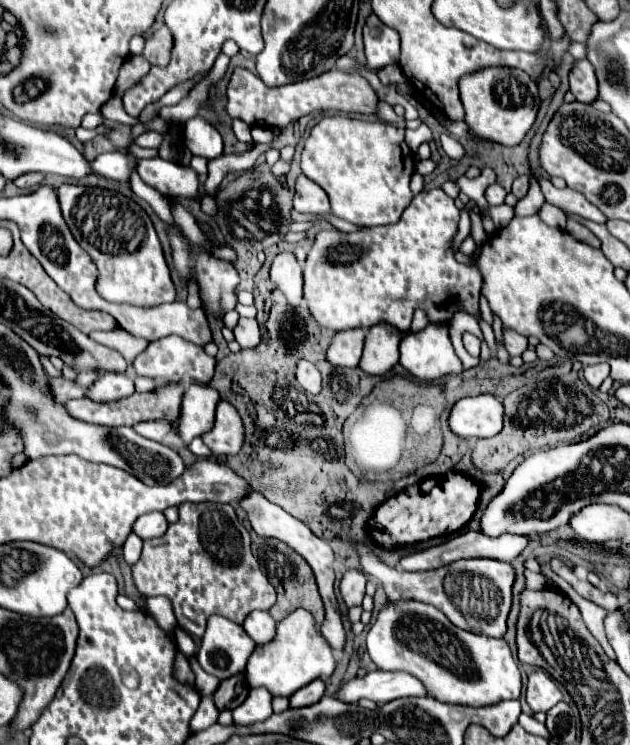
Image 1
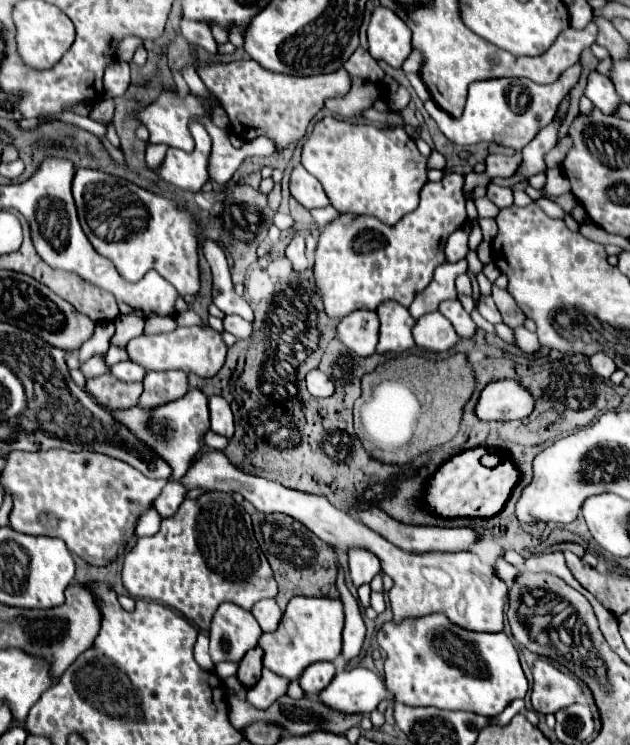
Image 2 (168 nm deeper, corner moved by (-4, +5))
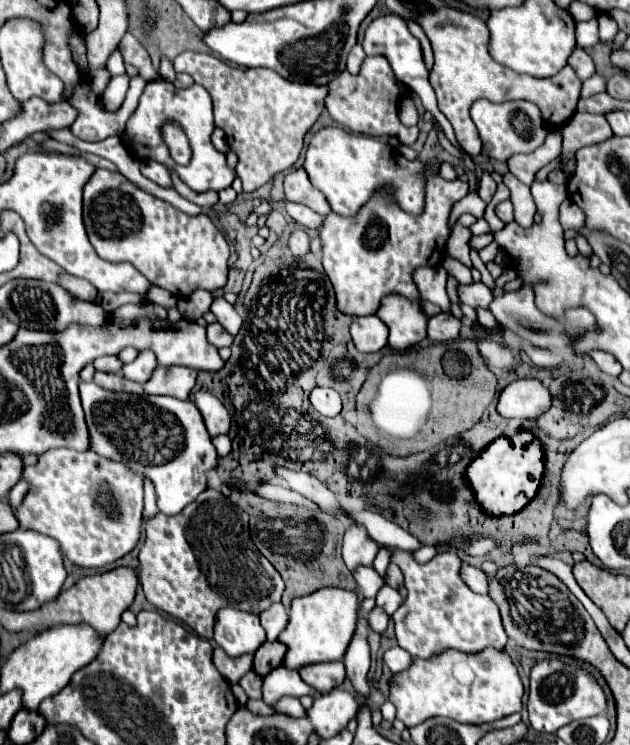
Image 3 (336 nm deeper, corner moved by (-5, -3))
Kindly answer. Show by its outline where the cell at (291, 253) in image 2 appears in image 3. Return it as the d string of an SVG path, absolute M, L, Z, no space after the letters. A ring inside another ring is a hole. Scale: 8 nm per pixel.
M293 229L291 237L289 237L289 245L293 249L293 255L301 257L309 251L309 235L303 229Z

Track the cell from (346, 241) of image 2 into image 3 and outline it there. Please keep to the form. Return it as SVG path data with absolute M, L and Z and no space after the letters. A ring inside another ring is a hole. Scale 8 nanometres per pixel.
M429 159L425 163L425 209L421 215L409 215L395 201L383 197L383 187L357 211L357 217L343 217L331 211L319 229L319 237L323 243L323 269L335 287L339 311L347 315L373 315L387 293L417 299L419 291L411 273L415 267L439 265L443 261L451 207L467 193L469 185L465 181L443 179L439 175L439 161Z

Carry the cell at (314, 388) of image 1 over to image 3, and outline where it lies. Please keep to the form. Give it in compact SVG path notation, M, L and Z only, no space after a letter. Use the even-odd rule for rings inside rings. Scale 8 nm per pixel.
M315 387L311 391L311 403L313 407L325 415L325 417L335 417L341 413L341 397L337 391L333 389L321 389L321 387Z

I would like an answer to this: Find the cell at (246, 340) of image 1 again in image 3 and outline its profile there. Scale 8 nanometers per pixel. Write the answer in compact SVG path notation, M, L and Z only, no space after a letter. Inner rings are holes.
M211 323L207 325L207 341L217 349L221 349L221 347L231 347L233 337L219 323Z

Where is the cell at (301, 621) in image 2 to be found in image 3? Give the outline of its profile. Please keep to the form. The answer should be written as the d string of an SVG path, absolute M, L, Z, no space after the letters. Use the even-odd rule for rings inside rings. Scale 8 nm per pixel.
M337 587L317 589L317 593L309 593L305 597L293 599L289 625L279 635L279 641L287 645L287 655L283 665L289 669L299 669L301 665L311 665L311 663L341 661L355 633L357 609L359 609L357 593Z

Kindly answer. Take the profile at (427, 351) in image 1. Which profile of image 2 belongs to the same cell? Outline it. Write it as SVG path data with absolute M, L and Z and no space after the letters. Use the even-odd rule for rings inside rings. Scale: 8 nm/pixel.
M440 311L420 317L414 325L416 347L428 353L450 351L452 347L456 347L458 339L460 337L456 335L452 323Z

